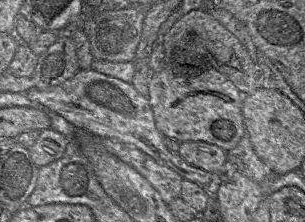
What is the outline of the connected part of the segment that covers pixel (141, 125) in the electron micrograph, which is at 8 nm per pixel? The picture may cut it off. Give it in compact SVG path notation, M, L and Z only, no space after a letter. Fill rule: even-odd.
M93 69L78 72L51 89L30 89L26 92L30 101L43 106L71 123L78 131L86 131L98 138L109 138L131 145L152 157L158 164L175 171L182 179L201 187L209 197L216 198L223 183L218 173L211 173L194 167L164 145L164 136L155 125L154 115L148 97L141 95L131 83L102 74Z

